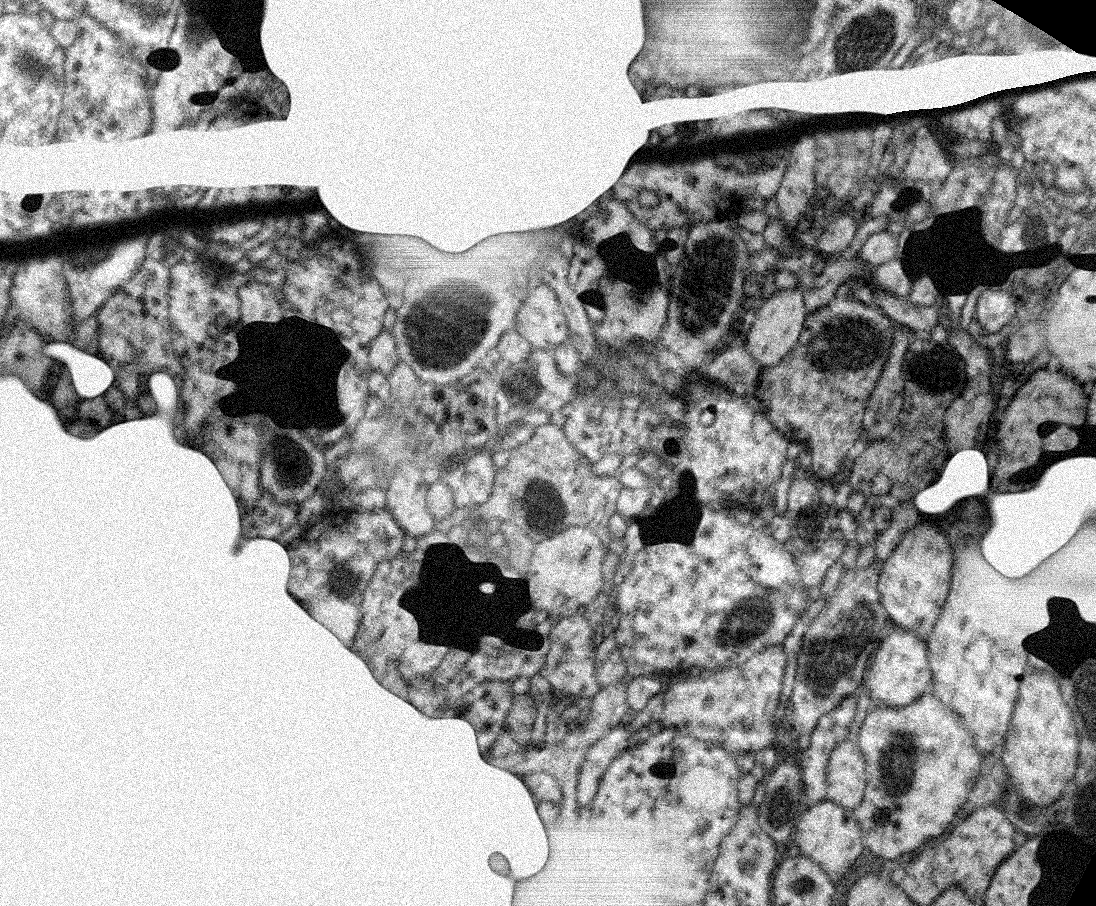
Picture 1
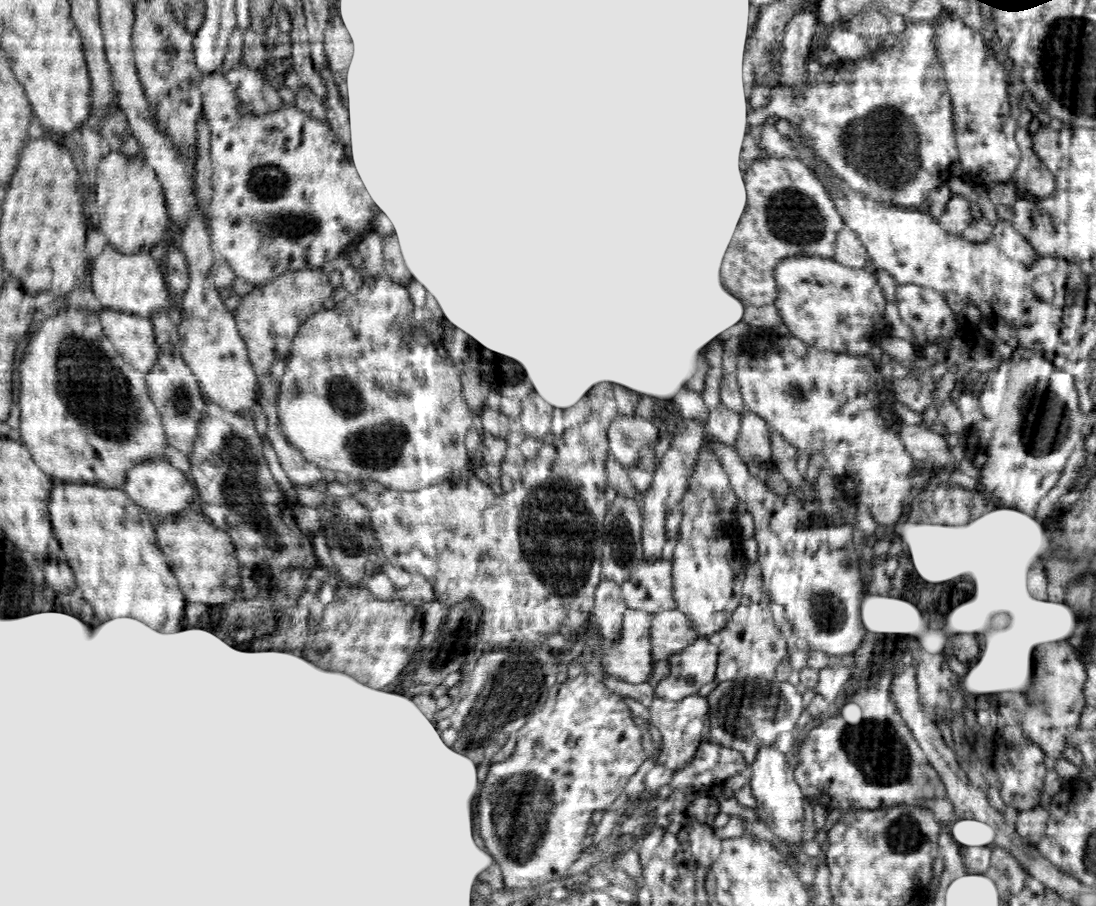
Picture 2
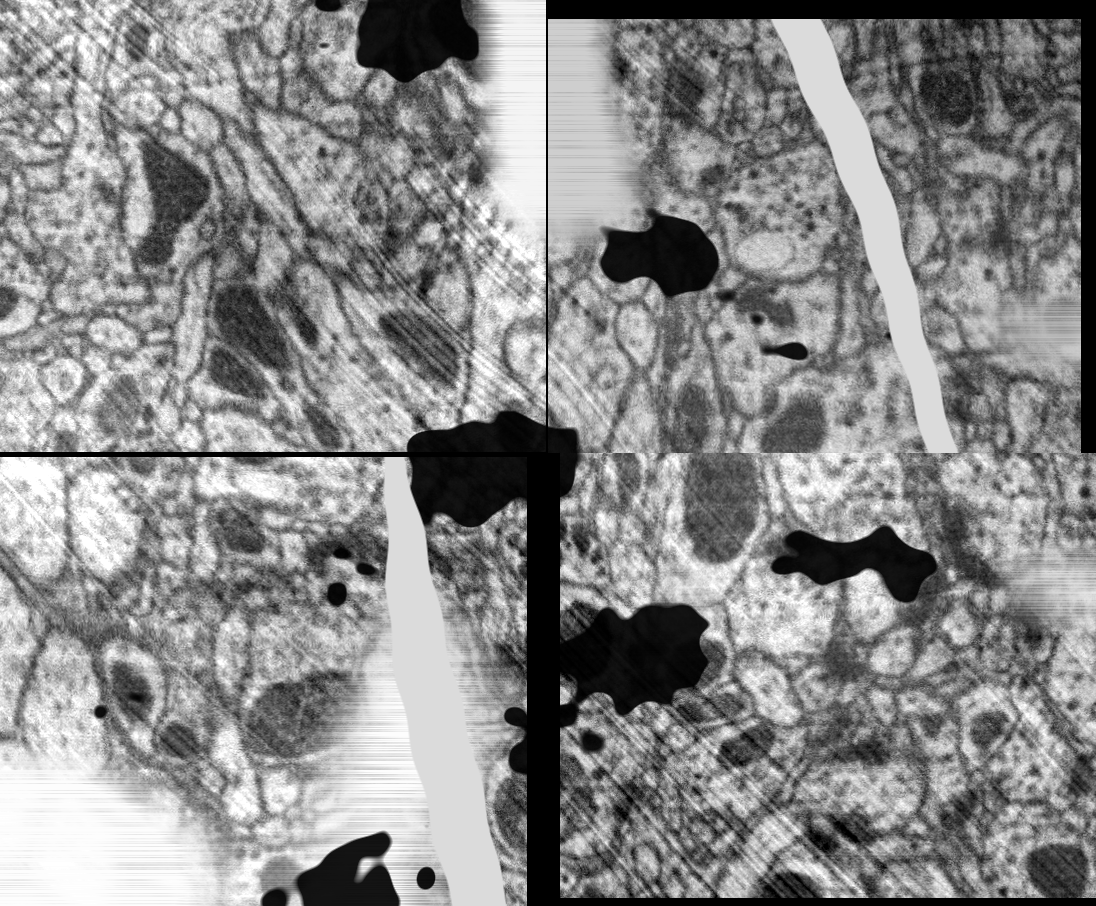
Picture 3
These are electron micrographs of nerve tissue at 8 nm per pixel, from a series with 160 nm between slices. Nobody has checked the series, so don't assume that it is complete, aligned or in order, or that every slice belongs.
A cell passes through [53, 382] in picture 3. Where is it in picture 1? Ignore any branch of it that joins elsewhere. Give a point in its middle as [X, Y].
[470, 477]

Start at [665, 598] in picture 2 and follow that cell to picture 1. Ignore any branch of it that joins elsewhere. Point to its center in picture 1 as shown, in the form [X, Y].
[541, 322]

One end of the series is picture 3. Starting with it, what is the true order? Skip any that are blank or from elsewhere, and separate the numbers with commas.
3, 1, 2

